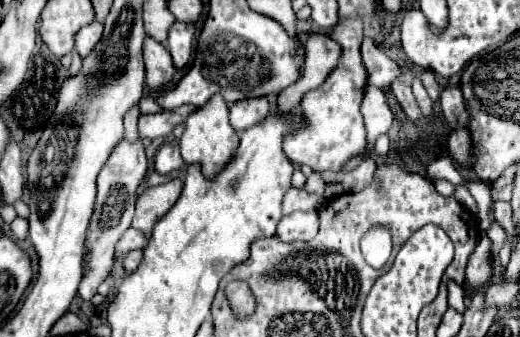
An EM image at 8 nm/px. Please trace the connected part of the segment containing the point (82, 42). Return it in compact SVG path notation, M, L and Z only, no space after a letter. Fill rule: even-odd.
M93 22L91 26L85 26L83 30L79 30L79 34L75 36L75 50L81 58L87 58L91 54L91 50L95 48L95 44L99 42L103 34L103 26L99 26L99 22Z

